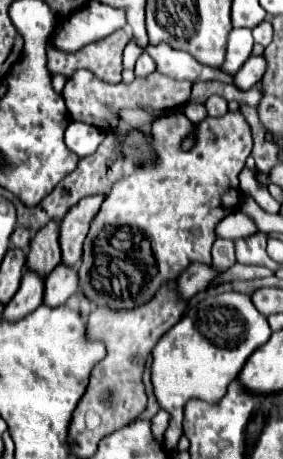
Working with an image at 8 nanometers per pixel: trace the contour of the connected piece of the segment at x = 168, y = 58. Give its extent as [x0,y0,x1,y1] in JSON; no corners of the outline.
[145,44,233,84]

